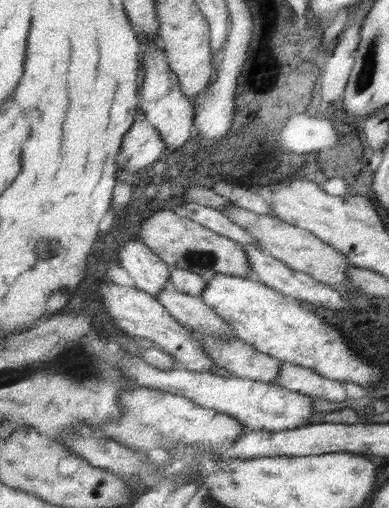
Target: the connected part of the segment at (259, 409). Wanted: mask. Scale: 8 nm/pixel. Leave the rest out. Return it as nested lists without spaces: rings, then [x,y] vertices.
[[[124,357],[122,374],[126,374],[137,386],[168,390],[182,394],[206,409],[231,415],[240,420],[247,431],[270,430],[288,431],[296,427],[307,426],[321,421],[323,414],[314,411],[314,403],[309,395],[283,388],[280,384],[269,384],[264,381],[230,377],[217,377],[215,374],[196,373],[176,366],[172,371],[160,371],[146,363],[140,357]]]

